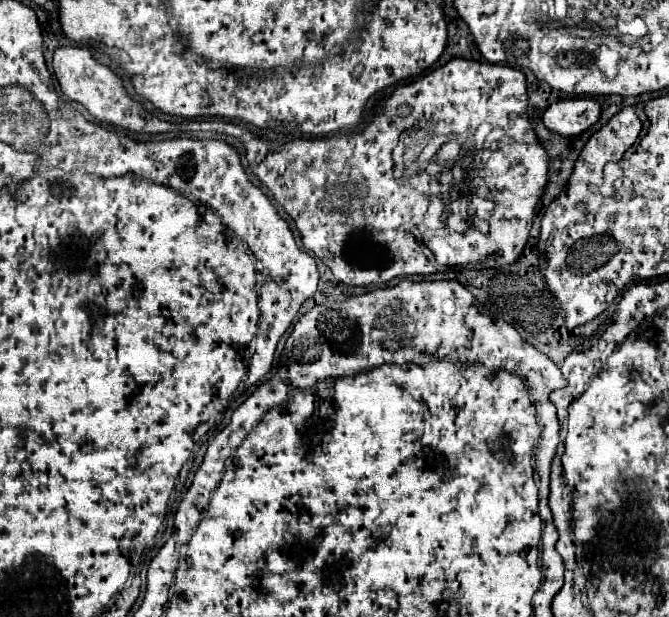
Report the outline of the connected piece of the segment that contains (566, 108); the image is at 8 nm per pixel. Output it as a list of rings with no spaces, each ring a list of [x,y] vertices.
[[[569,98],[553,102],[545,114],[543,122],[549,130],[561,136],[579,136],[591,128],[601,116],[601,106],[593,98]]]

